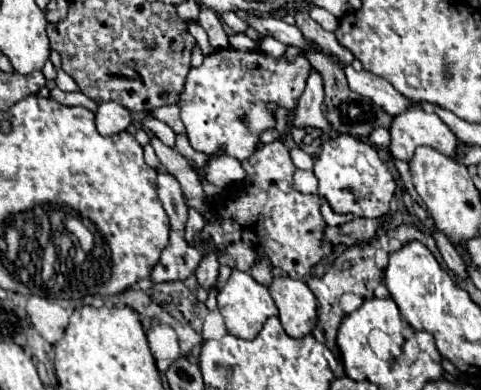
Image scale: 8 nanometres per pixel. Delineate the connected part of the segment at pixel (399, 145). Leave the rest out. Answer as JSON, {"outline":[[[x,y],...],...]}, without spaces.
{"outline":[[[413,106],[393,118],[389,152],[395,160],[407,162],[419,146],[431,146],[449,158],[457,158],[459,140],[437,114]]]}

